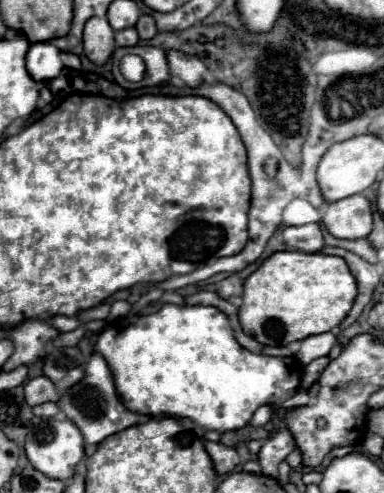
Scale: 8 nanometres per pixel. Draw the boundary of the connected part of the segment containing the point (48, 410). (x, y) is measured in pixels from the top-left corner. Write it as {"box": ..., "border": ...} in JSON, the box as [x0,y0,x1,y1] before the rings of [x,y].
{"box":[33,402,59,418],"border":[[[47,402],[47,404],[41,404],[41,406],[35,406],[33,408],[33,414],[35,416],[41,416],[41,418],[51,418],[59,412],[59,406],[53,404],[53,402]]]}

